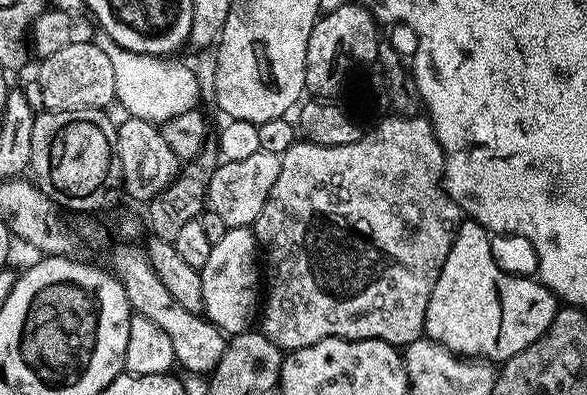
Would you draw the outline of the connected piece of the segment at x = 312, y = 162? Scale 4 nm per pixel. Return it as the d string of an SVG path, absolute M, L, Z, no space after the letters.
M385 116L376 123L377 126L372 131L368 130L356 143L346 144L344 147L323 147L322 144L296 140L289 150L280 155L278 180L262 212L256 217L254 233L262 251L263 265L266 267L266 297L262 302L262 317L258 326L281 351L306 348L327 338L377 338L397 348L403 348L424 334L430 292L434 292L434 284L438 284L442 264L446 264L446 256L450 256L450 248L456 239L456 229L462 221L462 211L444 189L444 149L436 139L436 130L431 121L424 116Z

